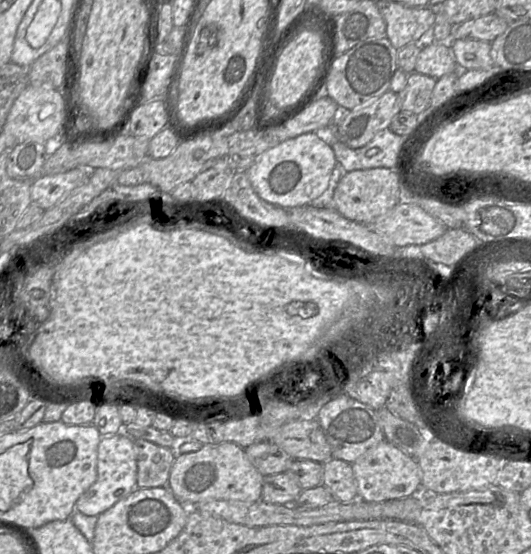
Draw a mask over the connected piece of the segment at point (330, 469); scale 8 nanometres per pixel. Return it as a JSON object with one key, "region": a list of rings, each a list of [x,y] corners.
{"region":[[[331,459],[323,464],[323,483],[334,500],[353,502],[358,499],[356,479],[350,463]]]}

